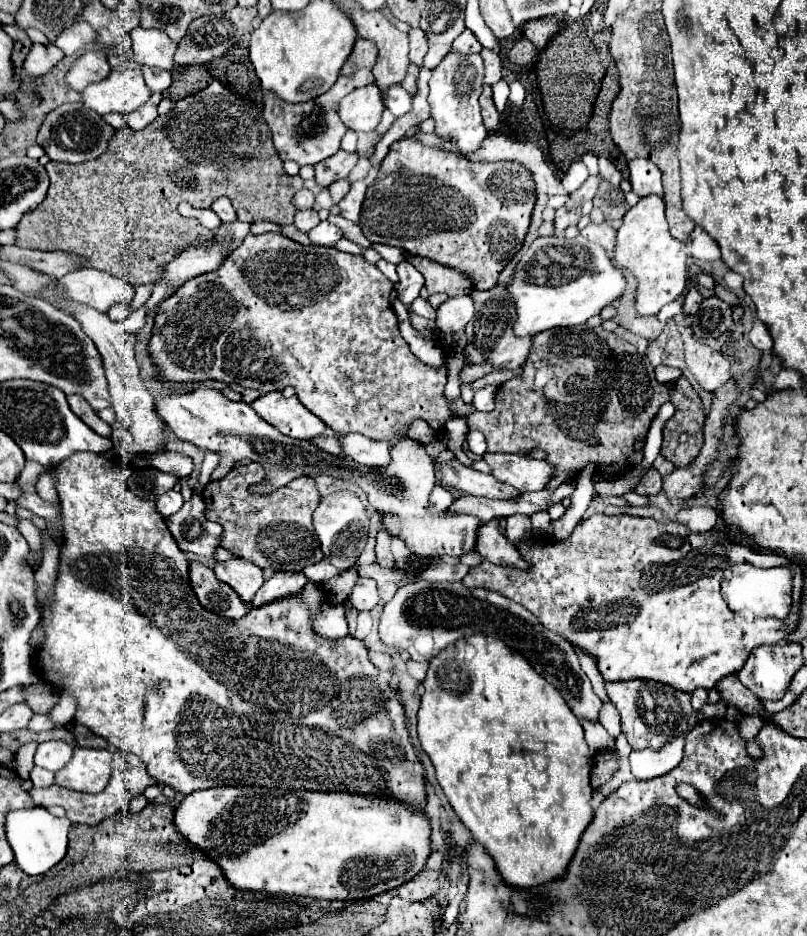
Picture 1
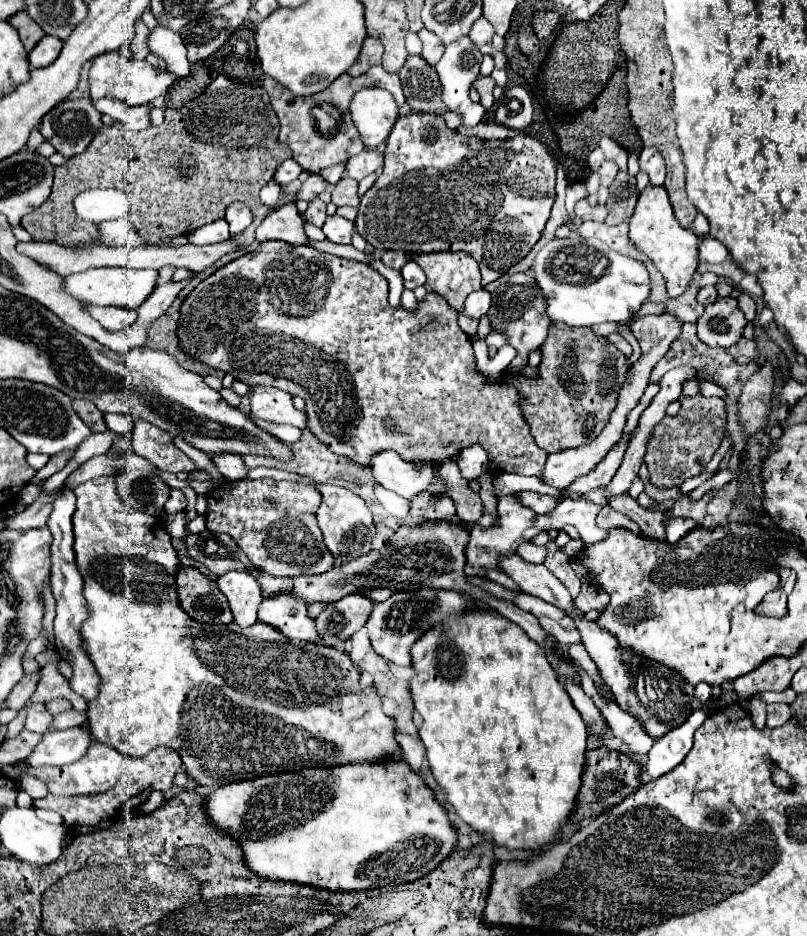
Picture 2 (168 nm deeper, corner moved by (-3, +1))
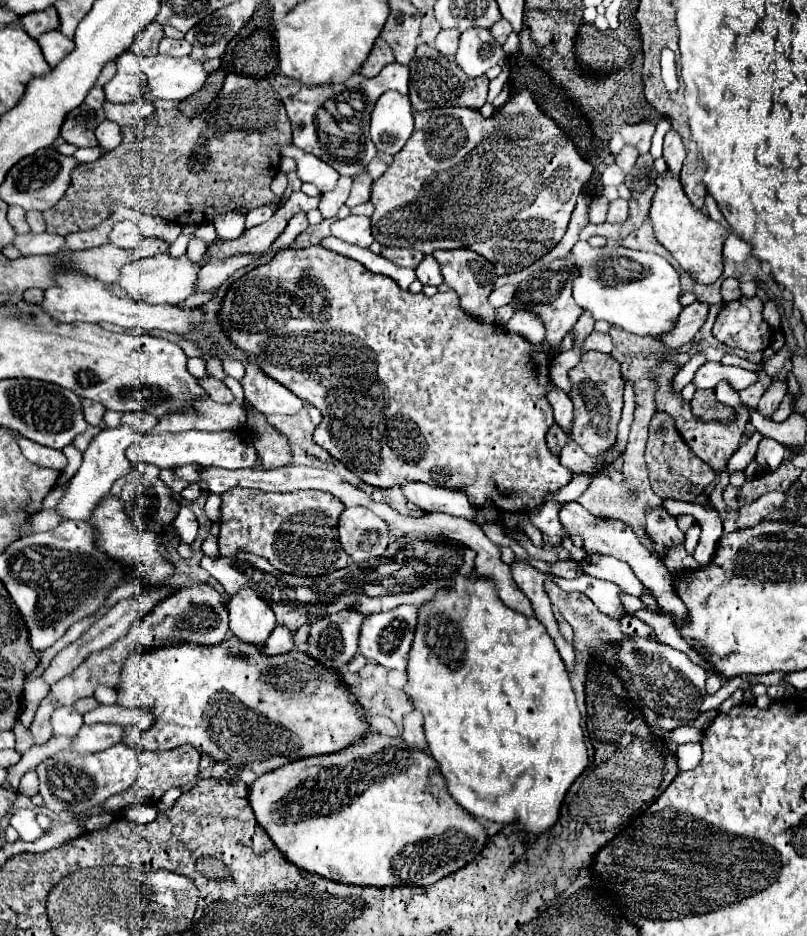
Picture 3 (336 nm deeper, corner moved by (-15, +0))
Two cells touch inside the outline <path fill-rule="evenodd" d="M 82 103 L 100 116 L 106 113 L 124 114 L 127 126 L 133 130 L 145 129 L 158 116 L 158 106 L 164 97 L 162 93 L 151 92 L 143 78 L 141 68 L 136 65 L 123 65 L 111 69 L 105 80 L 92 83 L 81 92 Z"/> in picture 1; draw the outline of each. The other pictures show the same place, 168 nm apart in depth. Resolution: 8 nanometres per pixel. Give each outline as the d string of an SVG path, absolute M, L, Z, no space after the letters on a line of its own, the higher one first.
M136 65L113 68L105 80L92 83L81 92L85 107L100 116L136 111L149 101L151 94L141 68Z
M153 92L149 98L149 101L141 105L141 108L124 114L127 126L133 130L141 130L145 129L145 127L149 126L149 124L152 124L152 122L157 119L157 105L159 105L163 97L164 94Z

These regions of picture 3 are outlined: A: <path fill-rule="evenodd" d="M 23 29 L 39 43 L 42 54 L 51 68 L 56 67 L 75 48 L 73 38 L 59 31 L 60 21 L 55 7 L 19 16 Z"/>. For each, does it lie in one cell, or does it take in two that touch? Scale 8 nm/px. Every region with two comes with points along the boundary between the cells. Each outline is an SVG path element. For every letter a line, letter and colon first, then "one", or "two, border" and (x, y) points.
A: two, border (58, 29), (55, 28), (42, 32), (34, 39)

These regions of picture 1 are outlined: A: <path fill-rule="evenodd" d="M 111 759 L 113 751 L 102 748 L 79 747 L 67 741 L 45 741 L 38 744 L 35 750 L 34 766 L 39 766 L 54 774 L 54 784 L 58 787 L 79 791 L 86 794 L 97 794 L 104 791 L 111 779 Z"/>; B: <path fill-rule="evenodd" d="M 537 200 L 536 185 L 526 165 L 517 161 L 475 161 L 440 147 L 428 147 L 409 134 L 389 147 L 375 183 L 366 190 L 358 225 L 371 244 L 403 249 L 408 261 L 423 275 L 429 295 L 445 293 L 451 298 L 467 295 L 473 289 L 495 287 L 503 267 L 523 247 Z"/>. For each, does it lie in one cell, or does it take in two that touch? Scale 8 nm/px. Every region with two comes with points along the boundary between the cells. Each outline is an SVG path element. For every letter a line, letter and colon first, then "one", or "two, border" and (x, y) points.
A: two, border (76, 746), (70, 759), (53, 773)
B: two, border (407, 256), (425, 256), (443, 264), (460, 268), (472, 280), (474, 288)

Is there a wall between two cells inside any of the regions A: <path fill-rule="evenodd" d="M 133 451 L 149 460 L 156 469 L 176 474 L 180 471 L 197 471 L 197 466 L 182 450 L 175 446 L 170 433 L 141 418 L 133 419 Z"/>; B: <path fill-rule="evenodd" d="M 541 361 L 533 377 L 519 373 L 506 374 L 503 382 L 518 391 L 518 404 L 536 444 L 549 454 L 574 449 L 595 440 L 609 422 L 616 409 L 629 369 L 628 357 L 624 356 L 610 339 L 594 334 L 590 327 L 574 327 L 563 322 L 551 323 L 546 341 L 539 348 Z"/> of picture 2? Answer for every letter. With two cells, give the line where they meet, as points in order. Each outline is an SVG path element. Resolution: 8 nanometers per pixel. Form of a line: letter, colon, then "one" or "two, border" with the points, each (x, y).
A: one
B: one

